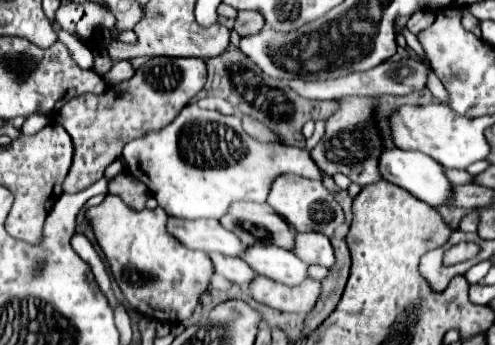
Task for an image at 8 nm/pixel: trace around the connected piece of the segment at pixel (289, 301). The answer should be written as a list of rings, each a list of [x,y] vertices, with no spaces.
[[[256,276],[250,284],[252,298],[282,312],[308,314],[320,294],[320,282],[306,278],[298,286],[286,286],[264,276]]]

